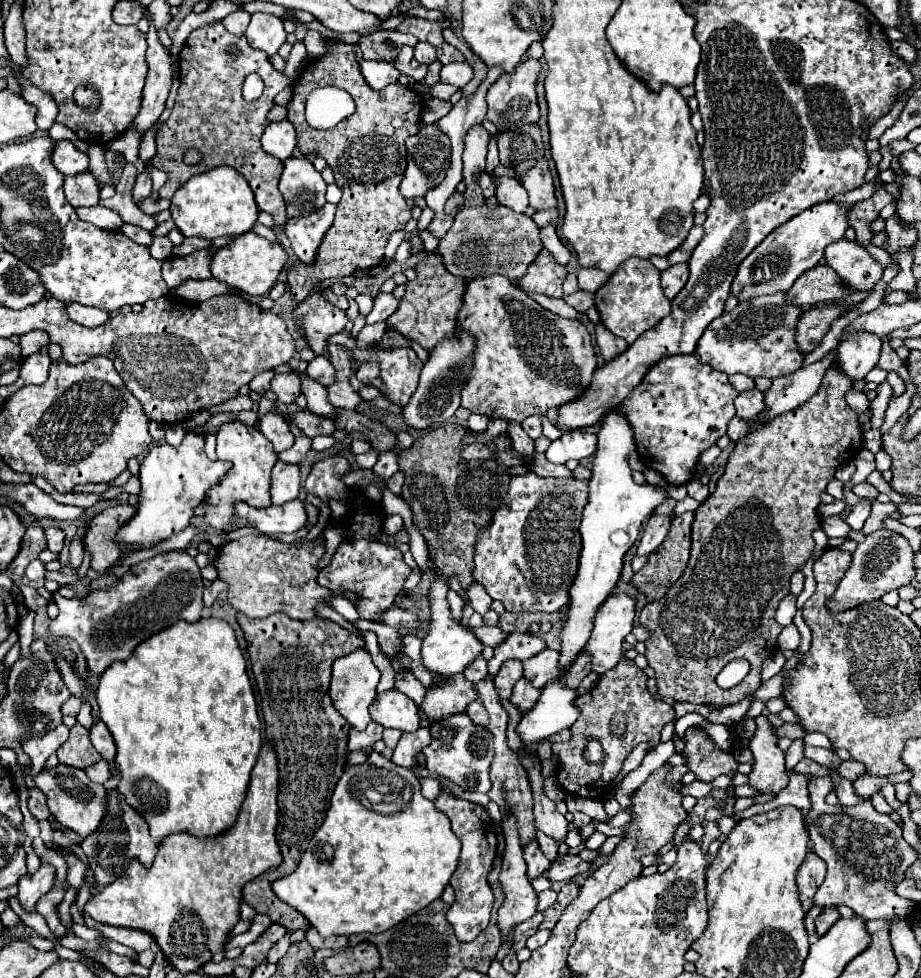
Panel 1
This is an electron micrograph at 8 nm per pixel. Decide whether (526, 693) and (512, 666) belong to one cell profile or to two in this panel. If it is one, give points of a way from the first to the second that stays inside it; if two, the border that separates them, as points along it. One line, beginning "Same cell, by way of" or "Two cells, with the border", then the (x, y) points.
Two cells, with the border (511, 700), (511, 695), (514, 686), (517, 684), (517, 681), (519, 681), (519, 679), (521, 679), (521, 677), (523, 676)

